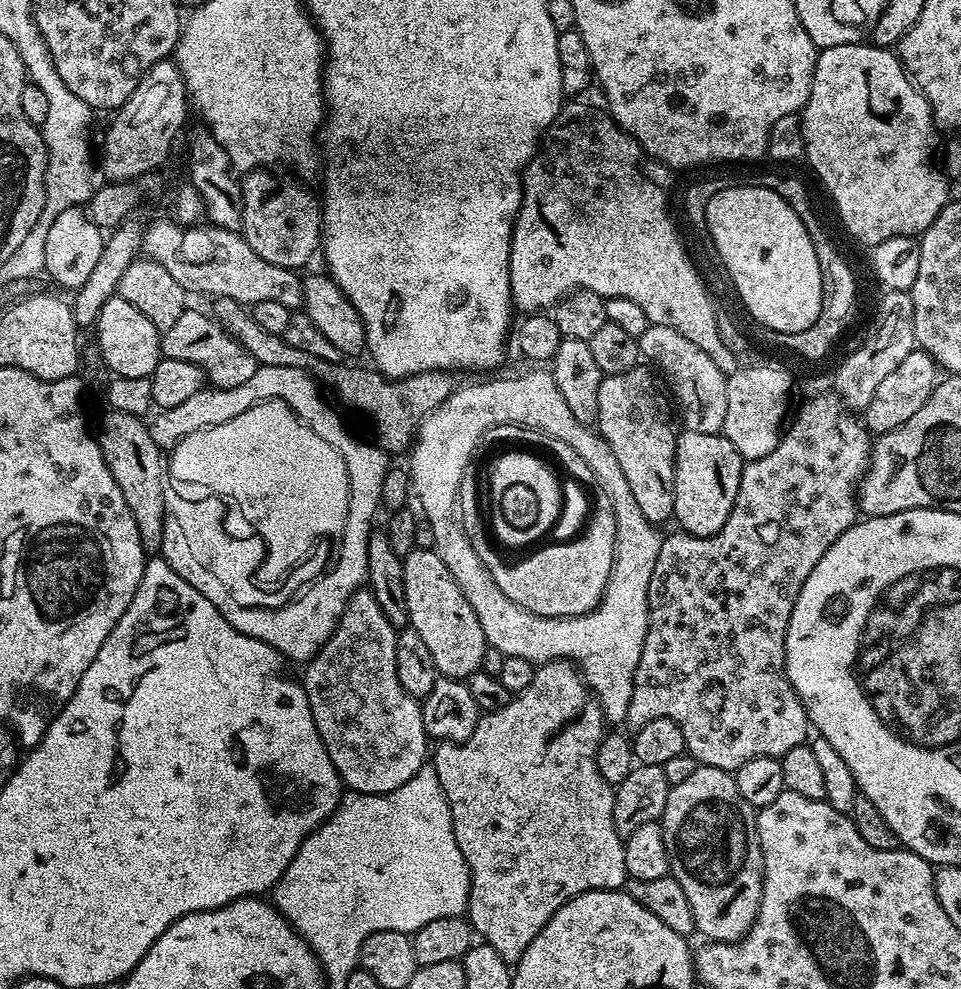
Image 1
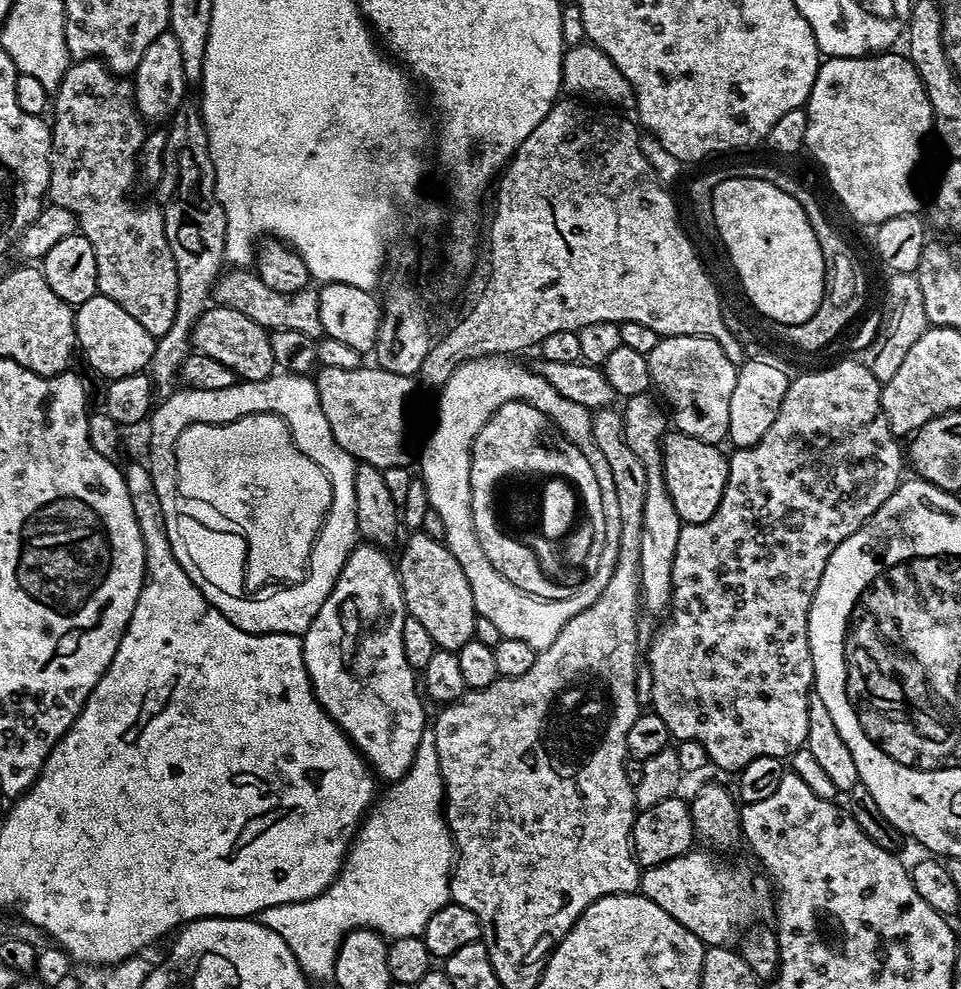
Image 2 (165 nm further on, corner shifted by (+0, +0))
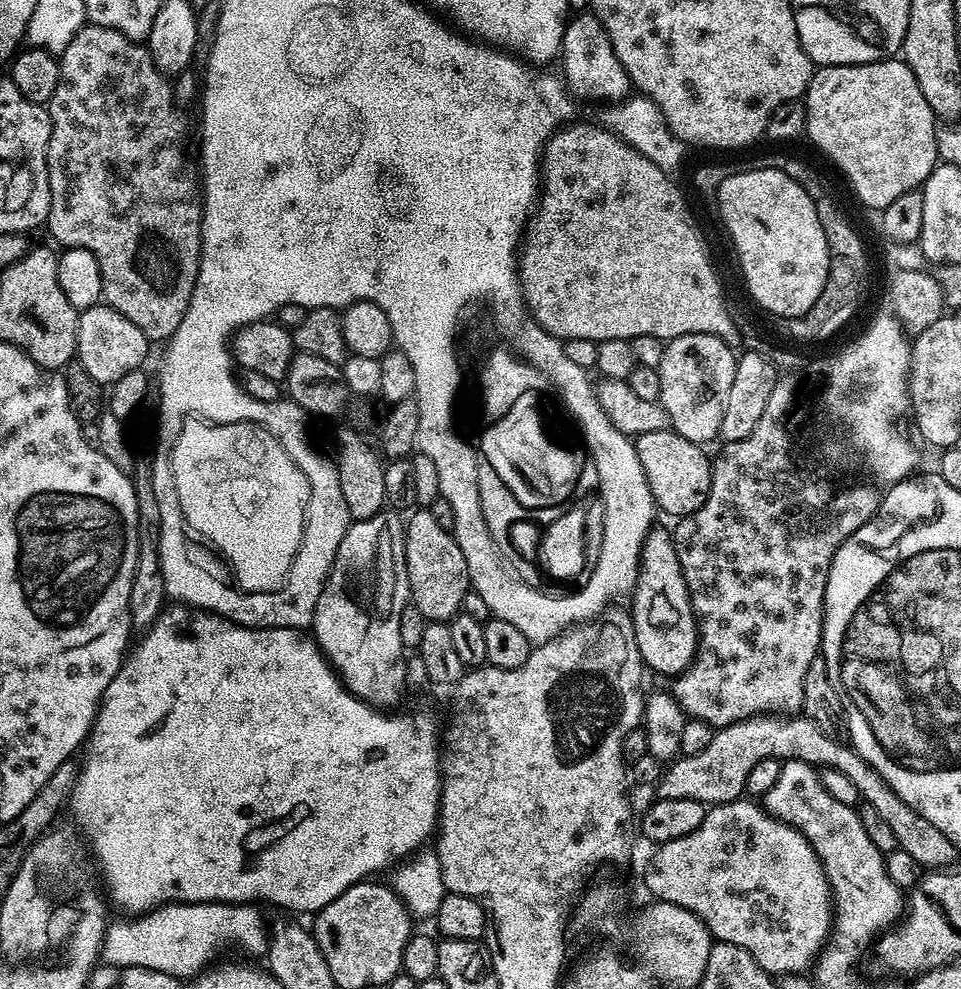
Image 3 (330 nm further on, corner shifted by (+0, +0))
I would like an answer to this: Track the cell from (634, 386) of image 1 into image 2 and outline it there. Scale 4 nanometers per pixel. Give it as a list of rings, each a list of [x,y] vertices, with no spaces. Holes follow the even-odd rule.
[[[648,394],[627,397],[623,401],[622,415],[626,442],[630,450],[638,454],[638,462],[646,466],[646,502],[642,505],[642,558],[638,558],[640,603],[644,612],[648,611],[652,616],[663,617],[672,602],[674,550],[678,550],[678,534],[682,521],[678,510],[674,510],[674,502],[670,498],[670,490],[666,490],[664,477],[663,442],[670,424],[666,419],[665,409],[650,397]]]

